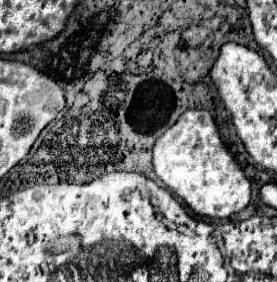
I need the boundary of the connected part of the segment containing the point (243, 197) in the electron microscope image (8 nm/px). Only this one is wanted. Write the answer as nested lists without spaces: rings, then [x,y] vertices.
[[[187,110],[179,122],[155,142],[153,168],[163,184],[201,216],[227,218],[247,208],[251,200],[251,182],[225,148],[215,118],[207,110]]]

